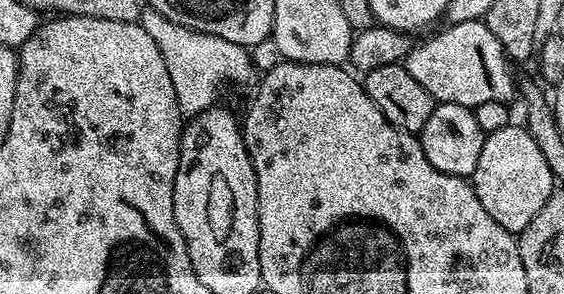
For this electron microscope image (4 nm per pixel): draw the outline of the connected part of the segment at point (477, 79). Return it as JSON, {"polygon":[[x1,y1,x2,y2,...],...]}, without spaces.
{"polygon":[[481,20,455,22,446,27,438,34,430,33,426,42,418,41,414,45,403,60,407,72,427,88,434,103,446,102,470,108,488,102,512,103,513,94,515,98,514,67,499,40,495,40,495,32]]}

